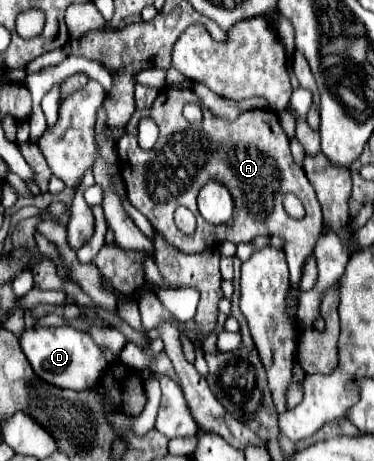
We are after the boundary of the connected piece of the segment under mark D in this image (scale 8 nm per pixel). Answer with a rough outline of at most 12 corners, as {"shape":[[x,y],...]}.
{"shape":[[72,326],[26,328],[22,352],[48,384],[90,390],[108,368]]}

